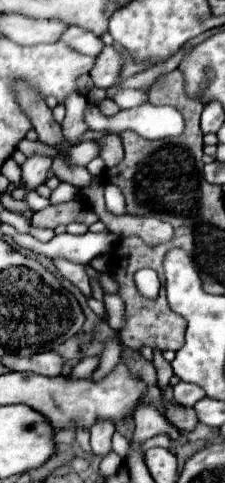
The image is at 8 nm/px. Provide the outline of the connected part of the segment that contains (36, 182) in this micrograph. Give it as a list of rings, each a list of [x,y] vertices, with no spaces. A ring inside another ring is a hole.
[[[32,156],[22,164],[22,180],[24,180],[26,192],[36,190],[40,184],[44,184],[50,164],[52,164],[50,158],[44,158],[44,156]]]

